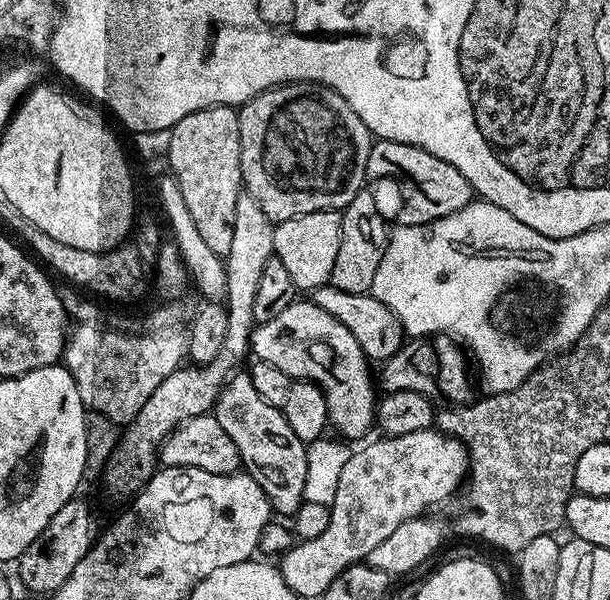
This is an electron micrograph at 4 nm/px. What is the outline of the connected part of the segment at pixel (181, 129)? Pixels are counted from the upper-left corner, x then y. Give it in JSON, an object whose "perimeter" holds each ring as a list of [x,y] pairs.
{"perimeter":[[[205,107],[196,113],[188,113],[188,117],[170,128],[170,132],[172,145],[168,145],[164,156],[165,162],[170,162],[169,174],[180,185],[180,193],[184,193],[184,202],[188,204],[188,213],[200,237],[208,244],[208,249],[212,249],[212,253],[224,257],[232,246],[232,225],[236,225],[236,197],[244,194],[237,110],[233,107]]]}

